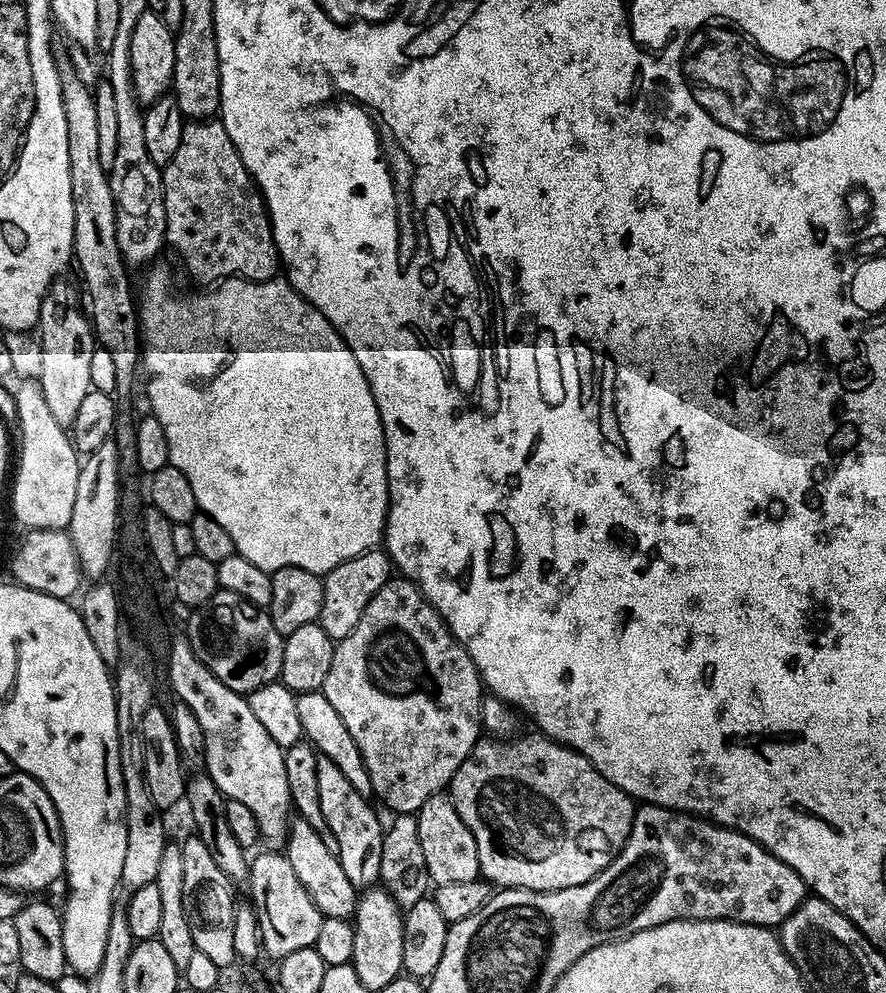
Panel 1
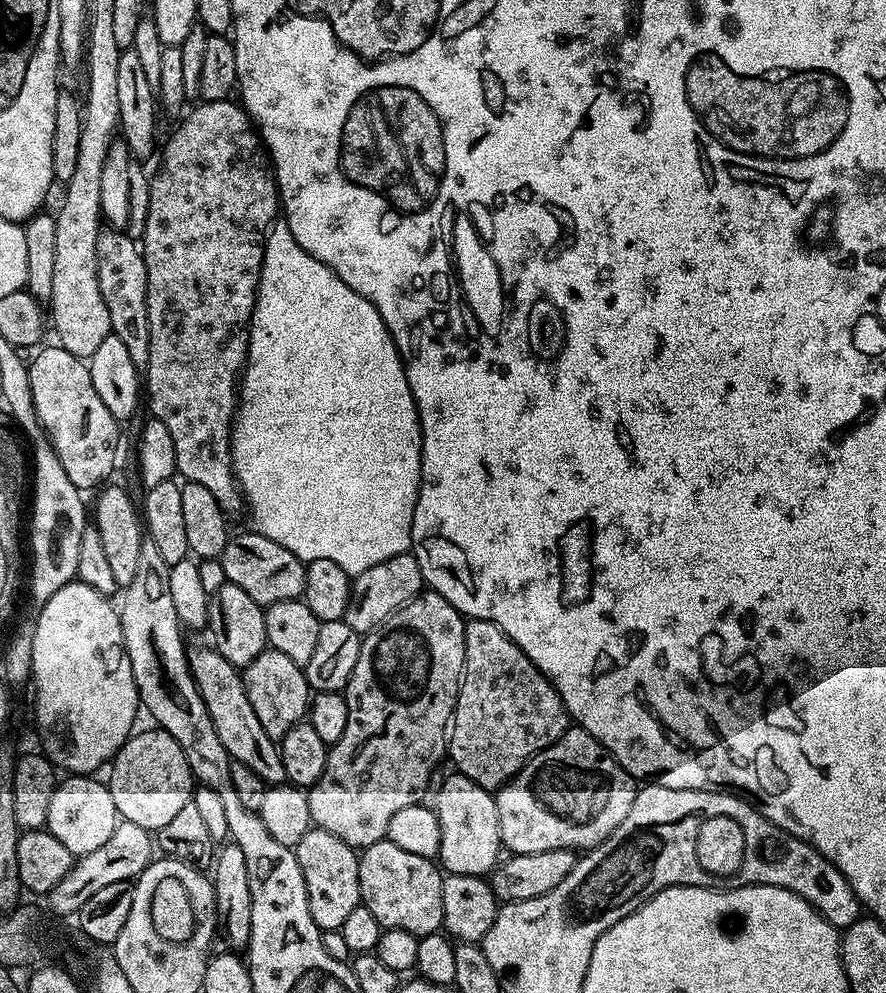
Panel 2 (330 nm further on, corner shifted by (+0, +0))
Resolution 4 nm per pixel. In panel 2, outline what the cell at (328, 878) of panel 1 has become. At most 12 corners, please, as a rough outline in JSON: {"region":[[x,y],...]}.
{"region":[[211,646],[188,665],[218,739],[269,786],[285,783],[277,741],[241,669]]}

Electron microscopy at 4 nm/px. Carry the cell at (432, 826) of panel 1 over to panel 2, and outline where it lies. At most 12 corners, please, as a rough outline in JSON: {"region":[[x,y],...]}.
{"region":[[460,772],[436,788],[439,867],[487,877],[502,853],[495,795]]}

